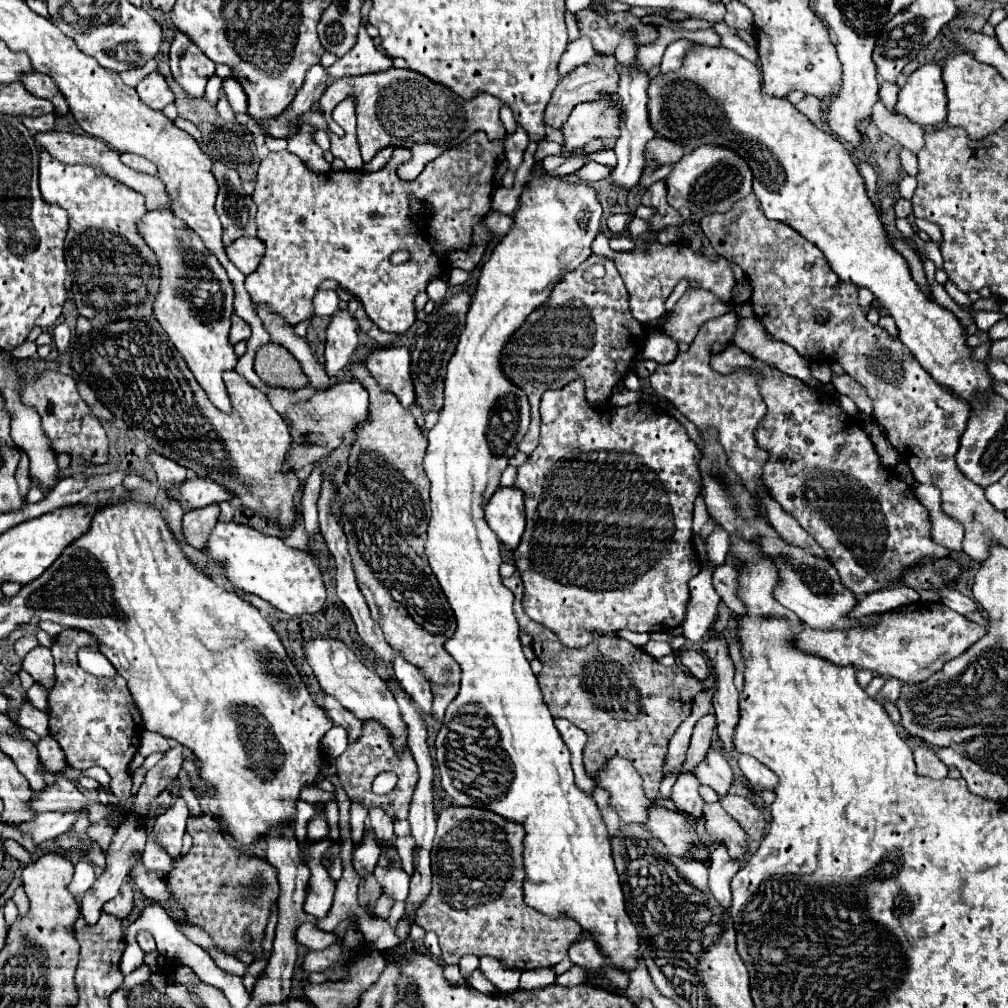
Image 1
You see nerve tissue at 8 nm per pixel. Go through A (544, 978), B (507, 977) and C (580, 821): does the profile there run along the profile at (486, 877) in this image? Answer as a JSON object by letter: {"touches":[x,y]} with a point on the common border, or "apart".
{"A":{"touches":[537,967]},"B":{"touches":[501,962]},"C":{"touches":[522,862]}}

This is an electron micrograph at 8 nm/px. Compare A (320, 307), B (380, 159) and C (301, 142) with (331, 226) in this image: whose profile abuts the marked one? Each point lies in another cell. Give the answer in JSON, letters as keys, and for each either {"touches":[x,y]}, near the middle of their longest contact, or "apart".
{"A":{"touches":[312,302]},"B":{"touches":[382,167]},"C":{"touches":[306,165]}}

